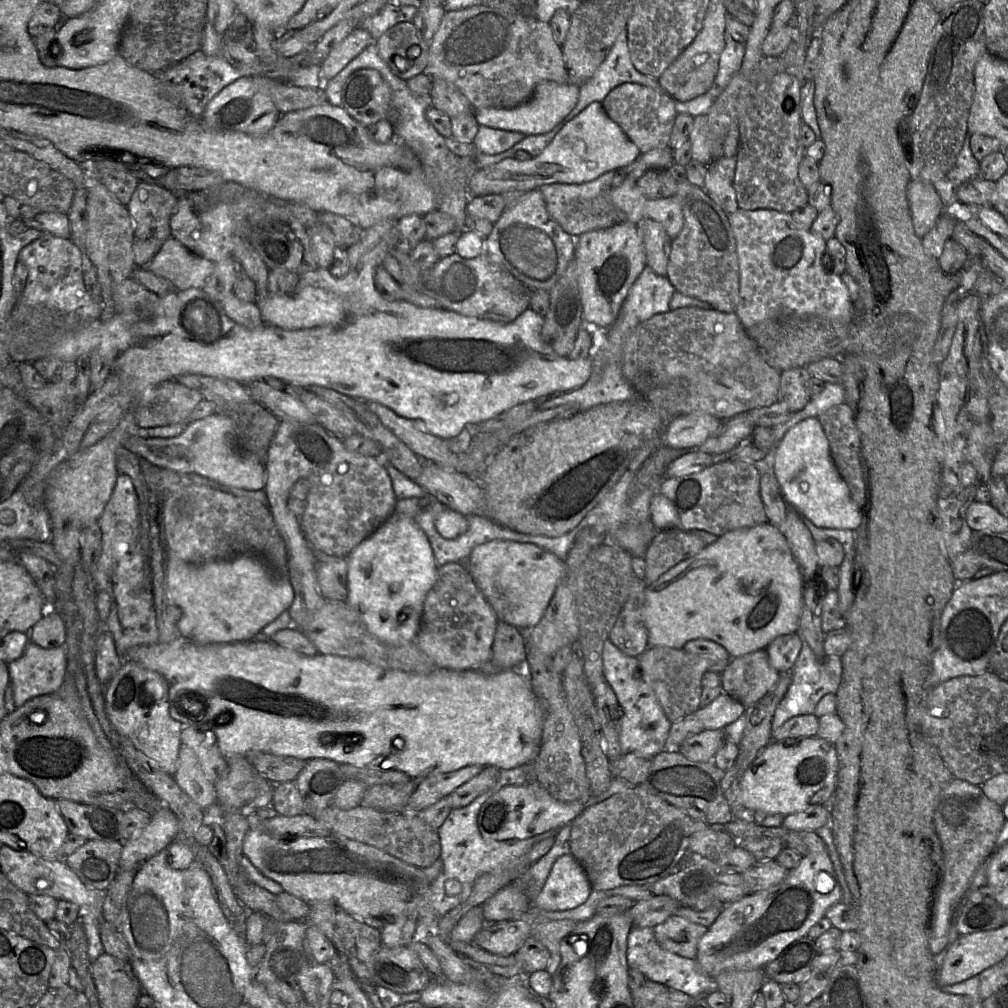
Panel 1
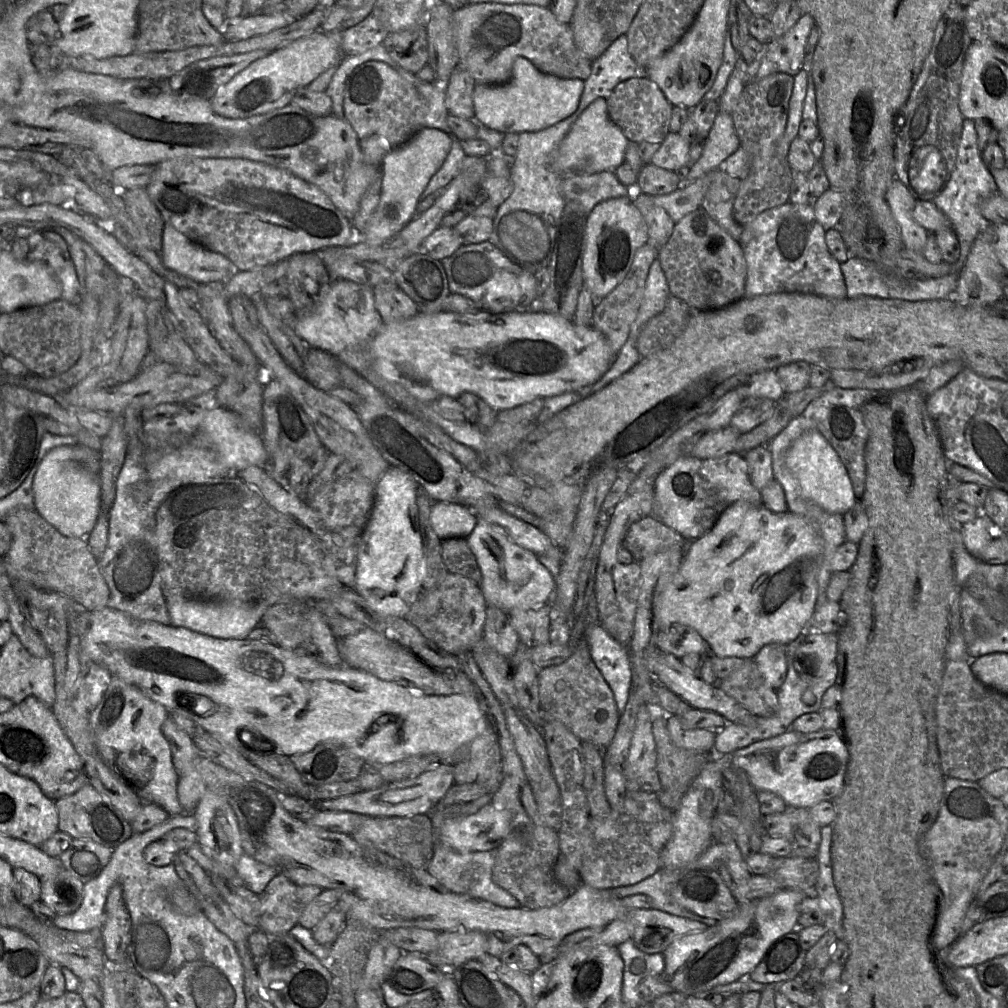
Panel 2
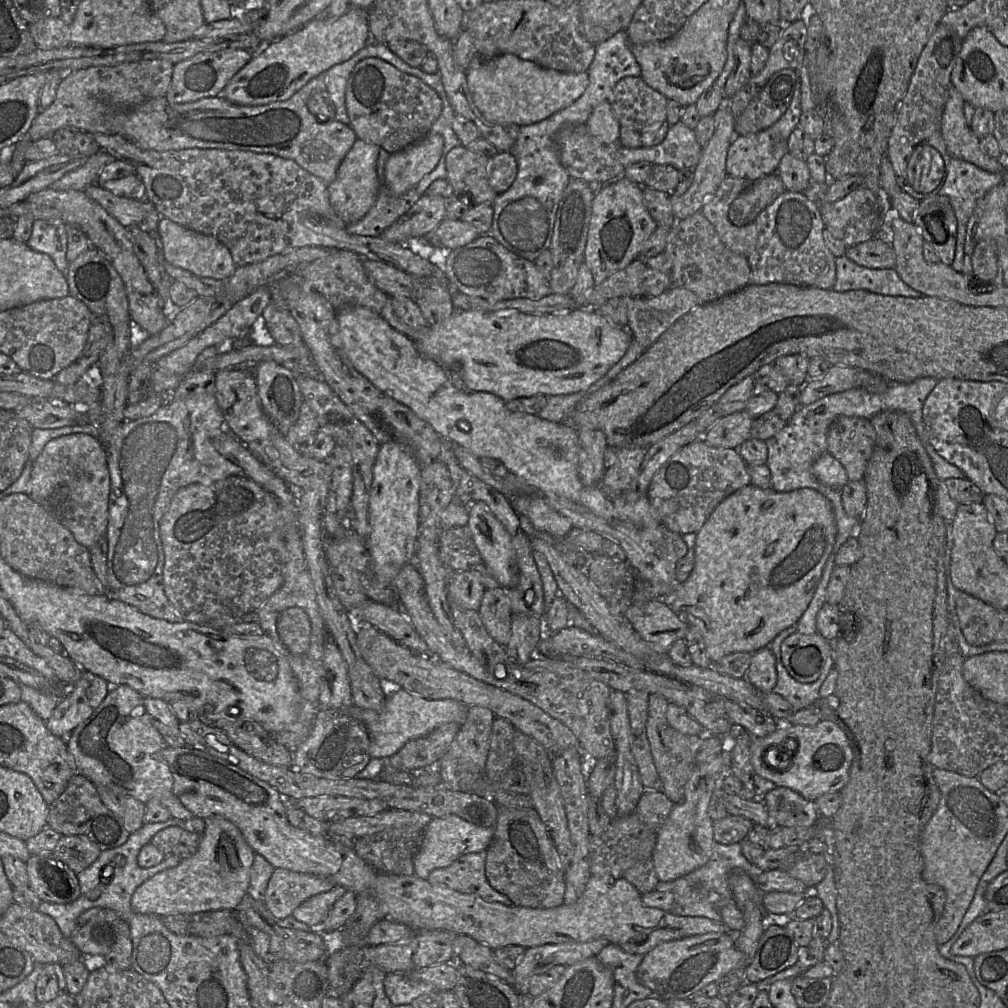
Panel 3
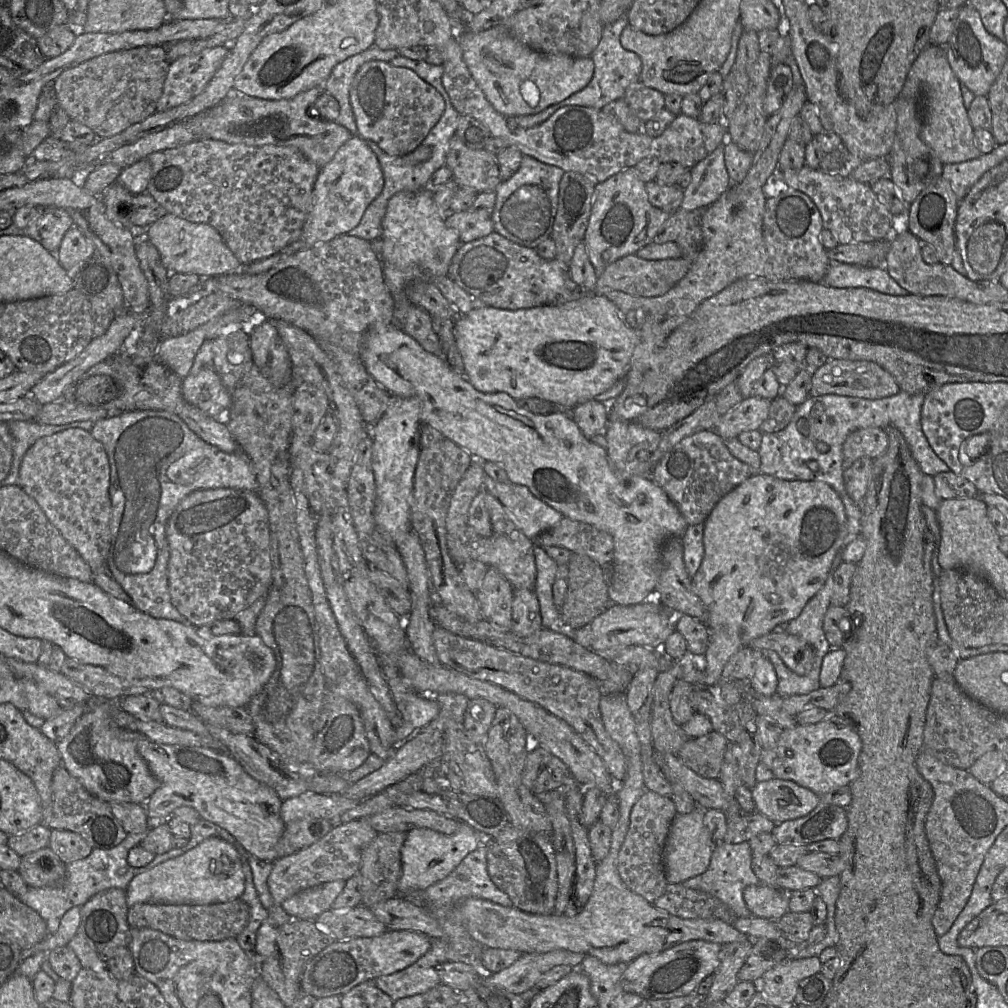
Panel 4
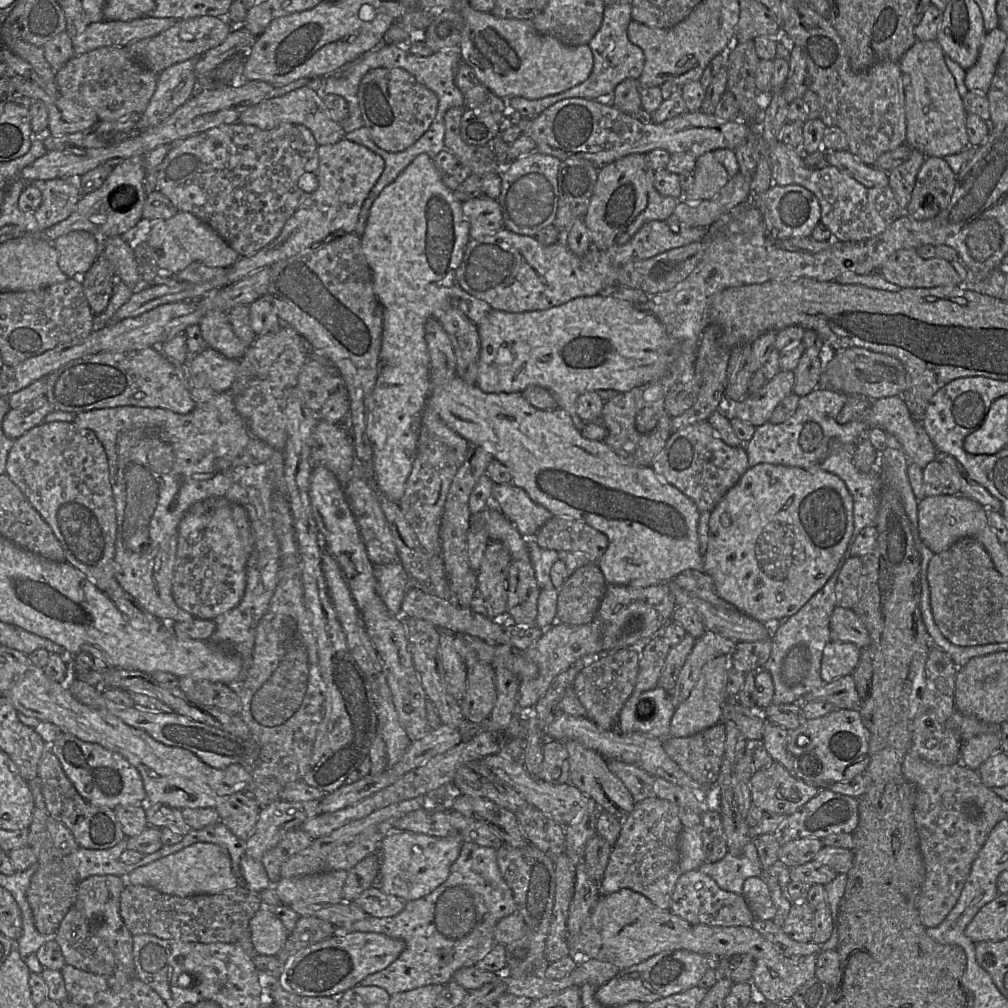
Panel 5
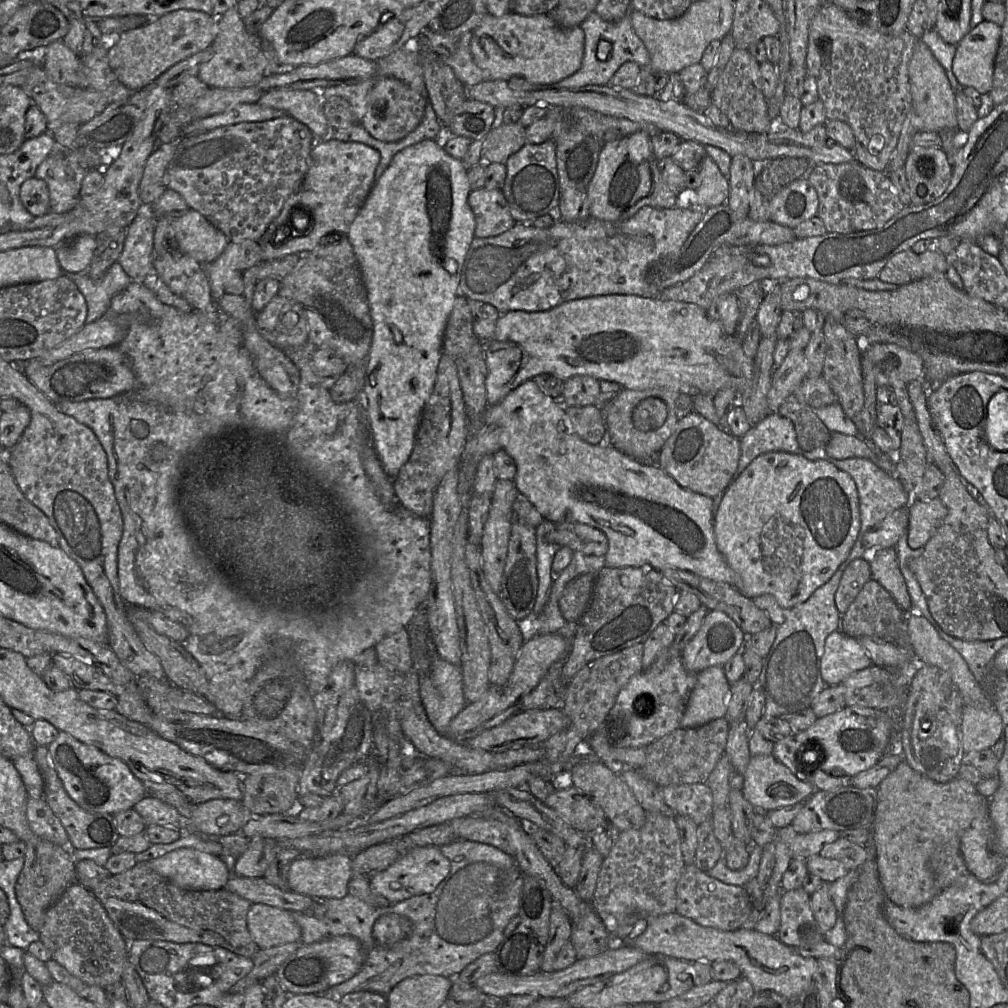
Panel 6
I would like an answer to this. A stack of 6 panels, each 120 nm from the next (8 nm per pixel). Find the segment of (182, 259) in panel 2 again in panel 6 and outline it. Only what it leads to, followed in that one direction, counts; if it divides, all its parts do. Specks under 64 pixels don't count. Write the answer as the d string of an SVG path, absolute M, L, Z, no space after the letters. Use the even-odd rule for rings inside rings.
M195 210L171 219L171 227L179 248L202 265L220 257L229 243L221 231Z

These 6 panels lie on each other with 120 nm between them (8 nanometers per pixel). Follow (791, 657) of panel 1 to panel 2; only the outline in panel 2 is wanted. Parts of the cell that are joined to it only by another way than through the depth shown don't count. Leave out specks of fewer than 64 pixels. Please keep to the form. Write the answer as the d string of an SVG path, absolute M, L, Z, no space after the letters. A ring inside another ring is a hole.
M779 643L764 645L753 659L766 683L777 690L787 674L785 645Z

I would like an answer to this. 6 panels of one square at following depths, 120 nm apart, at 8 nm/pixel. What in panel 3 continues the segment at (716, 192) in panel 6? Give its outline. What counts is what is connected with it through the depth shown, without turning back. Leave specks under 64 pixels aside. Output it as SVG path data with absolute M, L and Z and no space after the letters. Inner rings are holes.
M724 96L721 105L714 113L716 128L710 141L703 147L698 163L692 170L693 180L690 187L682 195L670 193L672 211L677 220L685 219L701 211L705 201L716 192L720 183L727 175L725 169L727 150L735 135L735 118L732 114L730 103L731 98Z

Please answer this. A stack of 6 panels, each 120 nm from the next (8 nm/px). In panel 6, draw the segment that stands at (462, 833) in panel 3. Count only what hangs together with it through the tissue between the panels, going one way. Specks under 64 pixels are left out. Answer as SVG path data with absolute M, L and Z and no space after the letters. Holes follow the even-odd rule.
M418 847L374 875L369 884L376 894L386 898L390 904L396 904L414 896L431 893L445 879L450 868L450 861L442 854L440 847Z

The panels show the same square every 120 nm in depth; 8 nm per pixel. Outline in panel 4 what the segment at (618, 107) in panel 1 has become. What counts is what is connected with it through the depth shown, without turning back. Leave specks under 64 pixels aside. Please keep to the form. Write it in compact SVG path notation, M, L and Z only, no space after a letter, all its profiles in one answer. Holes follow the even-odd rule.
M640 81L631 84L625 90L623 98L633 114L643 123L652 119L660 110L665 108L664 95L645 86Z

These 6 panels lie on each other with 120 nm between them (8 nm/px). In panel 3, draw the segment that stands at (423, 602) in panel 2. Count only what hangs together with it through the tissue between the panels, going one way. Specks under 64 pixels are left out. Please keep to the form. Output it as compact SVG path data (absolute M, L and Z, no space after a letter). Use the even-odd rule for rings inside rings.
M478 571L455 572L448 585L448 603L479 611L486 587Z

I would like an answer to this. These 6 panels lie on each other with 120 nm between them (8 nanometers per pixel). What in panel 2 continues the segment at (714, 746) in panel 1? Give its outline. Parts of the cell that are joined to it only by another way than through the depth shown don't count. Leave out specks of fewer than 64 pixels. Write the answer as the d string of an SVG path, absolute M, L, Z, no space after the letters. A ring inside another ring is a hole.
M678 715L667 716L667 728L673 743L683 749L708 753L713 751L717 731L713 729L685 729Z

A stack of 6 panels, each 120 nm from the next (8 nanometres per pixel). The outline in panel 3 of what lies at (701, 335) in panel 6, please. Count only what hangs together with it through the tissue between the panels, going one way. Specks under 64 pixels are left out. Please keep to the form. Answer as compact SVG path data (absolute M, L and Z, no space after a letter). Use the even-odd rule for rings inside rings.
M574 308L566 312L550 314L527 314L509 309L498 312L484 310L455 311L447 320L435 326L427 326L421 336L414 342L419 353L434 360L442 367L458 365L465 385L473 392L485 392L500 397L508 402L517 398L531 397L537 394L546 396L566 395L587 390L592 384L601 379L626 353L633 337L628 329L611 324L596 309Z

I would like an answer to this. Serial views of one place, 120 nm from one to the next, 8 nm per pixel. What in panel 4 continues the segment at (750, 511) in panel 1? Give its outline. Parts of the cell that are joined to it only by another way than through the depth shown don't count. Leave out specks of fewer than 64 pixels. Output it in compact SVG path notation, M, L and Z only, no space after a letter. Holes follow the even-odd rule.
M712 429L683 438L660 458L651 472L652 480L664 490L689 526L704 524L721 498L750 476L750 467L735 458Z

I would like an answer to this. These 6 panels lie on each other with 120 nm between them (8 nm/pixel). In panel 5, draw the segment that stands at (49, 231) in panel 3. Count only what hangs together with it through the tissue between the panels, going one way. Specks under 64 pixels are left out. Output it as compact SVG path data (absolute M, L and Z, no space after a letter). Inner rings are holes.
M55 178L51 180L38 180L33 183L42 195L42 202L34 212L39 232L65 220L74 211L81 193L78 178Z

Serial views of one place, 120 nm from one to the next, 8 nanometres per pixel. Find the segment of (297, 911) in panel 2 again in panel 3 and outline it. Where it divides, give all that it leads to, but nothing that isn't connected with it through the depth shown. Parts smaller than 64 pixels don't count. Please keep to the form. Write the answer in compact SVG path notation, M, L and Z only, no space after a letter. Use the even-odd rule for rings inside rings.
M276 868L268 882L264 903L275 919L283 919L292 916L293 911L310 897L327 892L335 886L332 880L325 877Z

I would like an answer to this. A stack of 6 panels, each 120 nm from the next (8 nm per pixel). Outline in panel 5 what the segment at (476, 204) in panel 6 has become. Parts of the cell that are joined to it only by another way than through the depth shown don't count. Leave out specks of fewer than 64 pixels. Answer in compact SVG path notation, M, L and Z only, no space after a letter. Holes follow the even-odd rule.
M479 196L462 203L462 213L469 223L470 239L492 235L503 226L502 210L496 199Z

